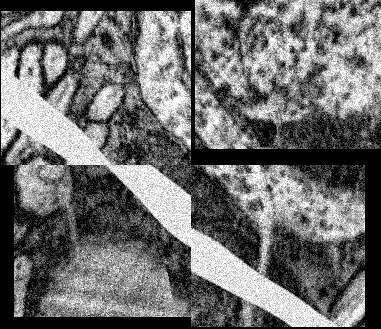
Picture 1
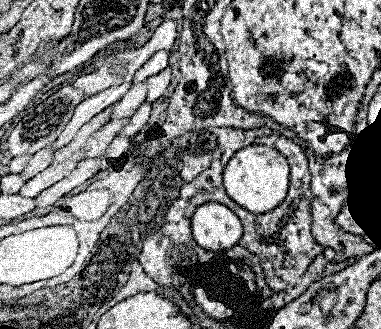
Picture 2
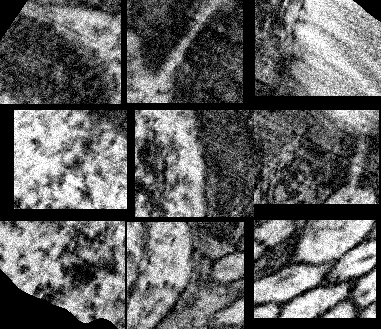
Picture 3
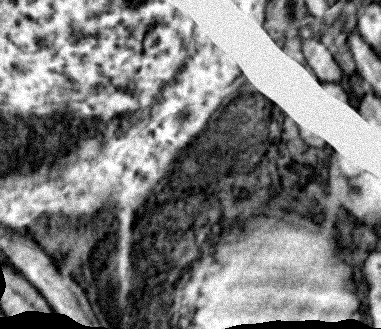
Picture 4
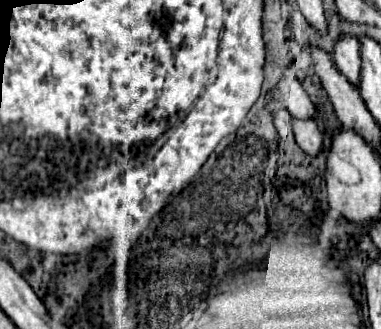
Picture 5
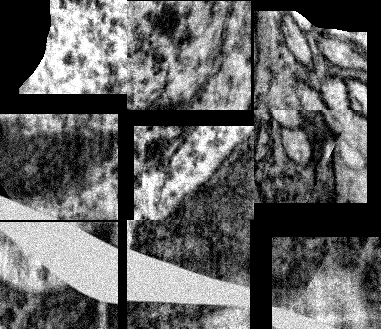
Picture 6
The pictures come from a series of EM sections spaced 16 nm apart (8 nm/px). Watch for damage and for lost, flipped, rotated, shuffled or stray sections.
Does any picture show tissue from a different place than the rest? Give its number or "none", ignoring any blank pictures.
2

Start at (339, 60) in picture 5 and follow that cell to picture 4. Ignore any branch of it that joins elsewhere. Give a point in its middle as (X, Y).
(372, 19)

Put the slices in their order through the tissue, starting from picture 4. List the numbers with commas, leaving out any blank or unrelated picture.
4, 1, 5, 6, 3

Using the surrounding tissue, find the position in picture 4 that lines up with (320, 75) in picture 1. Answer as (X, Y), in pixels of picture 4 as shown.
(57, 77)

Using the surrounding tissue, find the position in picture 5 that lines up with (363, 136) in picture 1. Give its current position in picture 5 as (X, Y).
(42, 156)

